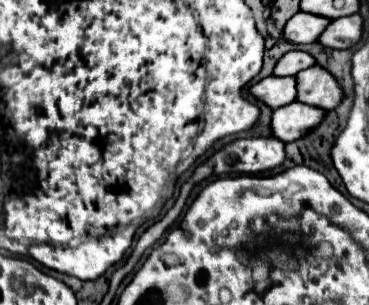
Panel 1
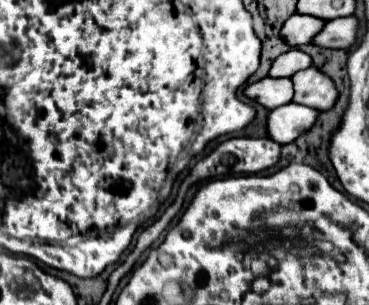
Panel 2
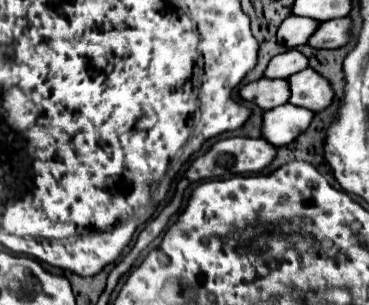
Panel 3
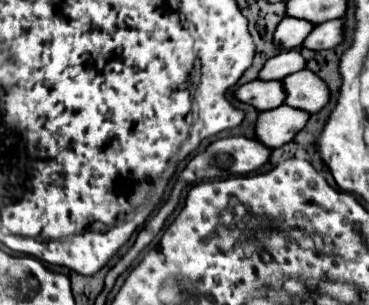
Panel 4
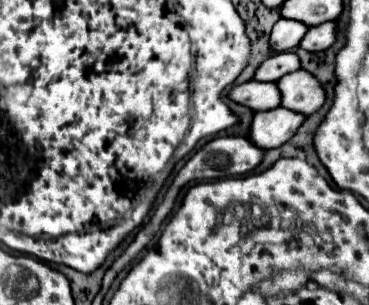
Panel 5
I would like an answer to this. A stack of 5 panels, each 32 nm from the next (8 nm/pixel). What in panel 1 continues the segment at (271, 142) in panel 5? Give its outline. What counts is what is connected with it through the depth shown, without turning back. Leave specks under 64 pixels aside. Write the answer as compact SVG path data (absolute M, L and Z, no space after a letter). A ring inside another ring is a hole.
M290 102L272 112L272 122L270 122L272 136L284 144L294 142L294 140L302 138L304 134L308 134L314 126L318 126L322 122L324 114L326 112L320 108Z

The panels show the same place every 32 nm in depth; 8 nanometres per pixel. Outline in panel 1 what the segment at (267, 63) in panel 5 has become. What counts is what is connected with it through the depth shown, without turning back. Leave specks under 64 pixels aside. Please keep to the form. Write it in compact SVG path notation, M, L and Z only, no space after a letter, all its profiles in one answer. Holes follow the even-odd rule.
M292 50L276 62L272 74L274 76L296 76L296 72L300 72L308 66L314 66L312 56L306 54L306 52L300 52L300 50Z

